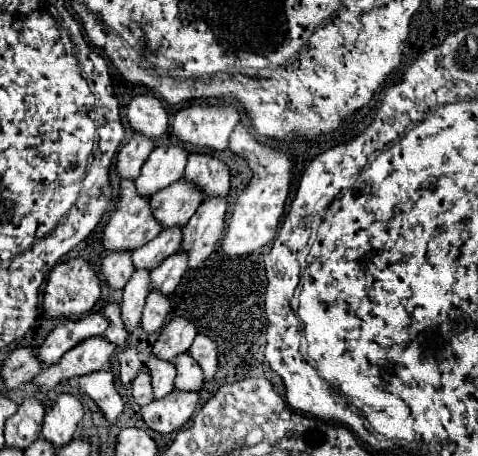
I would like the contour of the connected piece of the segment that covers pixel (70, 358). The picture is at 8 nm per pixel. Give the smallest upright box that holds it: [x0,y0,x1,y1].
[35,335,117,389]

